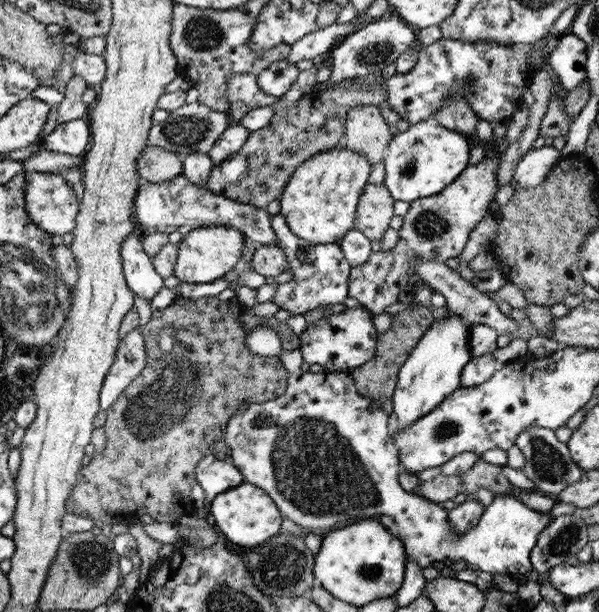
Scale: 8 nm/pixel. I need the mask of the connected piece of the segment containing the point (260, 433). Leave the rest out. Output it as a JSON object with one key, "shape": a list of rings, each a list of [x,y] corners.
{"shape":[[[299,348],[294,349],[293,351],[282,350],[279,358],[288,374],[286,391],[283,392],[277,399],[249,404],[248,408],[244,412],[235,412],[226,423],[227,433],[225,436],[225,444],[227,451],[229,452],[231,463],[237,466],[239,471],[242,471],[243,478],[246,479],[245,482],[264,489],[273,501],[277,503],[277,507],[282,511],[284,518],[291,519],[291,521],[294,521],[297,525],[304,527],[301,528],[301,533],[303,533],[307,528],[321,528],[325,529],[324,531],[327,532],[329,530],[341,529],[342,527],[361,520],[368,520],[369,518],[378,519],[379,517],[388,516],[394,523],[394,527],[392,529],[396,531],[397,536],[401,536],[403,538],[403,543],[406,543],[408,547],[407,552],[413,559],[415,559],[415,563],[421,571],[423,571],[426,567],[440,569],[440,565],[442,565],[446,557],[449,557],[449,559],[453,561],[452,563],[456,563],[456,561],[465,561],[467,564],[466,569],[487,572],[491,575],[511,575],[519,582],[524,581],[525,577],[533,571],[533,564],[531,564],[529,557],[531,549],[533,549],[533,546],[537,541],[539,532],[544,530],[553,520],[555,520],[555,518],[552,519],[548,513],[537,512],[529,508],[514,496],[495,496],[493,502],[491,502],[491,504],[485,508],[485,511],[483,511],[482,517],[477,522],[477,525],[473,529],[470,529],[467,533],[464,533],[464,535],[458,535],[458,533],[450,527],[450,523],[448,522],[449,520],[447,520],[447,517],[450,516],[449,511],[445,508],[442,509],[435,502],[431,502],[423,497],[420,497],[417,493],[407,492],[402,488],[398,478],[401,474],[405,474],[406,470],[402,465],[401,453],[399,453],[397,447],[395,447],[393,435],[389,435],[387,427],[387,418],[389,414],[383,410],[383,407],[376,401],[373,401],[371,398],[363,395],[363,393],[359,393],[359,389],[357,389],[357,386],[355,385],[354,378],[350,376],[348,371],[337,371],[333,373],[325,371],[321,373],[311,373],[310,371],[305,372],[301,368],[304,359]]]}

